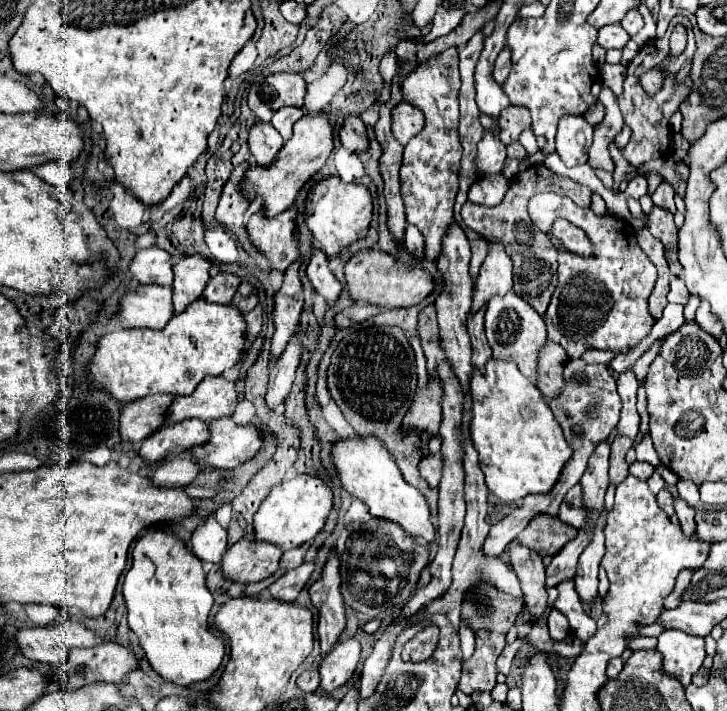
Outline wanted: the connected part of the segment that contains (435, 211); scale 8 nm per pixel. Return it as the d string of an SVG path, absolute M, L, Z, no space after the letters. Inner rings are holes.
M448 47L440 55L432 55L426 63L418 63L414 69L400 77L400 91L406 103L420 107L426 117L426 125L406 147L400 167L400 193L406 207L408 223L416 225L426 239L426 257L438 261L440 247L448 227L454 223L454 199L458 193L458 171L462 145L458 137L458 49Z

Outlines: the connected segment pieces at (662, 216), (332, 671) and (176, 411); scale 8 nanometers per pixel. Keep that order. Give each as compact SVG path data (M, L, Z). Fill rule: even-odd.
M654 207L648 217L650 217L650 223L648 223L650 233L664 243L666 257L670 261L670 269L674 275L678 275L680 273L680 263L676 259L676 247L678 247L676 231L678 229L674 225L674 215L670 211L664 211L662 207Z
M348 639L332 647L328 655L322 657L318 663L320 687L324 691L334 691L342 687L356 671L360 659L360 643L356 639Z
M206 377L192 395L174 397L166 413L166 423L180 423L198 417L204 423L230 417L236 407L236 387L224 377Z

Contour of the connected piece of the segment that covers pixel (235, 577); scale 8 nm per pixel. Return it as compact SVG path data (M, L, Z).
M240 539L230 545L220 561L222 575L234 583L254 583L270 577L278 569L282 551L270 543Z

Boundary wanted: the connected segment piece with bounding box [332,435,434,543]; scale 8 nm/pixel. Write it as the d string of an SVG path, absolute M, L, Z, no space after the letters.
M376 435L360 437L360 439L340 439L332 443L332 461L338 473L338 479L342 483L342 489L348 491L352 497L360 499L369 509L372 517L384 517L390 519L412 537L424 537L428 543L434 541L434 527L430 523L430 509L424 499L424 495L410 487L396 461L384 447L384 443Z

